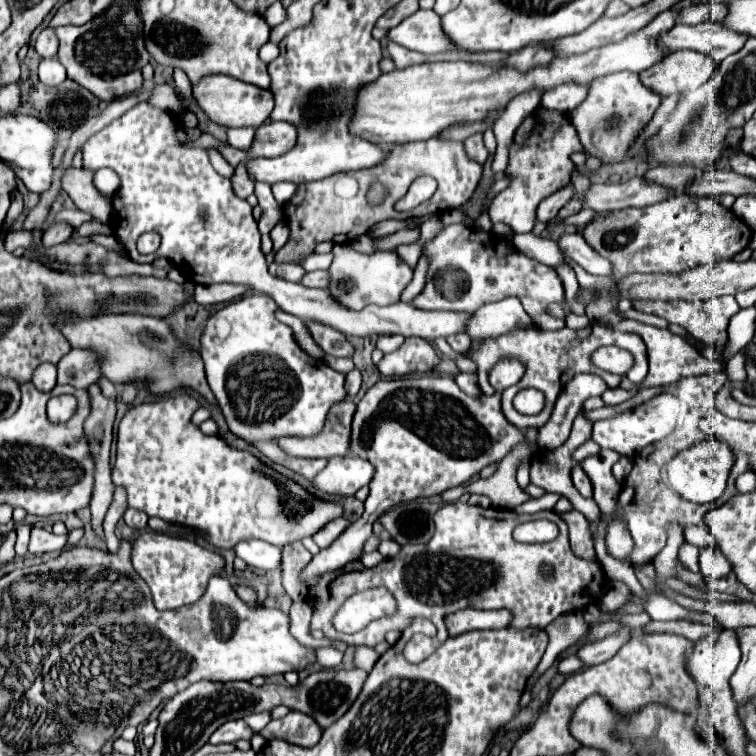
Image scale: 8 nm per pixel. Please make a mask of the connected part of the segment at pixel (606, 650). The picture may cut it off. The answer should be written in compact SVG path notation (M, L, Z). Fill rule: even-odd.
M622 624L622 628L618 632L580 648L578 650L578 658L582 658L584 664L588 664L588 666L606 662L608 658L612 658L618 652L618 648L620 648L620 644L624 644L624 640L630 640L630 636L632 636L630 626Z

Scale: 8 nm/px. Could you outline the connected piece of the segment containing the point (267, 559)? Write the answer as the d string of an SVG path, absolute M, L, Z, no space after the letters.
M242 540L234 546L238 558L242 558L248 566L258 570L276 570L282 564L282 550L262 540Z

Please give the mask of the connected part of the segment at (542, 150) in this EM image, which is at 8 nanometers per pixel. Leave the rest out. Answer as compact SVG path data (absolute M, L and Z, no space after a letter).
M536 108L536 112L532 112L528 120L524 120L524 124L518 128L514 144L510 146L510 162L506 174L512 176L512 182L492 200L488 208L492 224L502 222L510 226L514 234L530 232L536 220L536 208L540 200L548 198L552 192L570 184L570 174L574 170L574 164L570 160L572 152L584 152L584 150L566 114Z

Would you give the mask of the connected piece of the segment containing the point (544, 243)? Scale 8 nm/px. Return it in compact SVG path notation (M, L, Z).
M516 234L514 246L518 252L522 252L534 260L540 260L548 266L564 266L566 264L566 260L554 240L540 238L534 234Z

